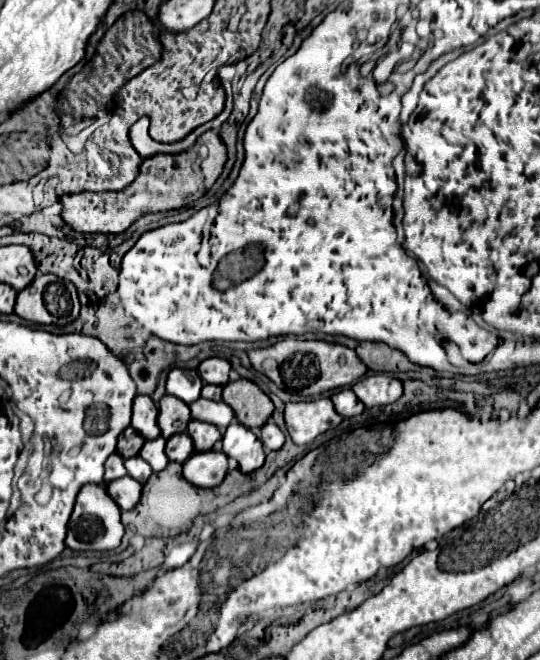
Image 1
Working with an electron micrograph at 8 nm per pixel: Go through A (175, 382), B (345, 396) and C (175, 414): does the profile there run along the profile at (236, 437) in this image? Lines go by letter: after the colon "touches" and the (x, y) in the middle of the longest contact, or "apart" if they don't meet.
A: apart
B: apart
C: apart

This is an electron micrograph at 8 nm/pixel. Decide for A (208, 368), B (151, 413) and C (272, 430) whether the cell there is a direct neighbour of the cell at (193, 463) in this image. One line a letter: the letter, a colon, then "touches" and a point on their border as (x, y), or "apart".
A: apart
B: apart
C: apart

